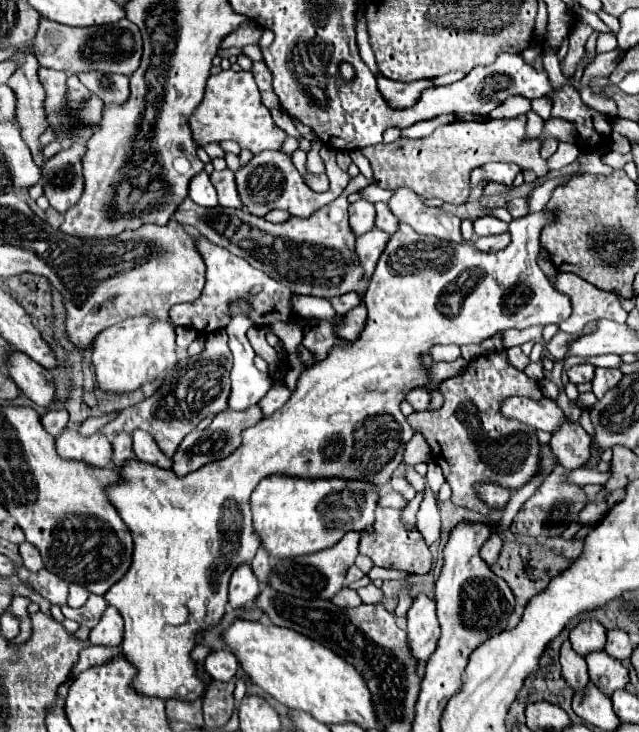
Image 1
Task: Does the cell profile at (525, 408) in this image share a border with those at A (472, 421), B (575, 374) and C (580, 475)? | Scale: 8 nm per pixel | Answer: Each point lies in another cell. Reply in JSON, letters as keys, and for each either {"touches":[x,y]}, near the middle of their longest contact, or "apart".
{"A":{"touches":[516,418]},"B":"apart","C":"apart"}

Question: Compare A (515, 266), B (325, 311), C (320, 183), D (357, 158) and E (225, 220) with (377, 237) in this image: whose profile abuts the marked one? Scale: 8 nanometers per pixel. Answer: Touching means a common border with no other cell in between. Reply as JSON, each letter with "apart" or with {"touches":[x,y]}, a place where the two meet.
{"A":{"touches":[379,257]},"B":"apart","C":"apart","D":"apart","E":{"touches":[359,259]}}

